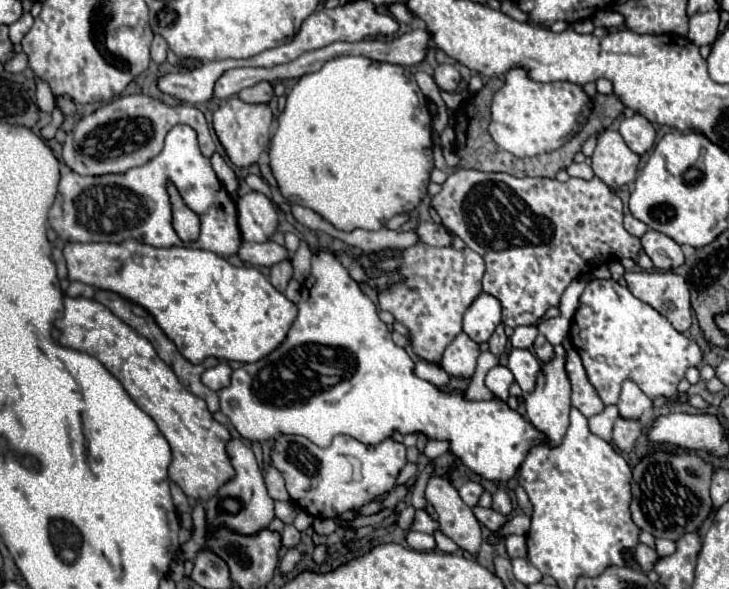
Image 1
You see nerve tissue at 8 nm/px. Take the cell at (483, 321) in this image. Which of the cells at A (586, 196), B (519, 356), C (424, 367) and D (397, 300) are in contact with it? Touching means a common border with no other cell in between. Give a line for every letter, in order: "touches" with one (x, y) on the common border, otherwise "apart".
A: touches (498, 302)
B: apart
C: apart
D: touches (466, 310)

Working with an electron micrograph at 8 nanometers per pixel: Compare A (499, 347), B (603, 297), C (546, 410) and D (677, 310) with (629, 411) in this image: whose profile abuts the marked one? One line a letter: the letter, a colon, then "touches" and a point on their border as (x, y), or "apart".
A: apart
B: touches (638, 388)
C: apart
D: apart

